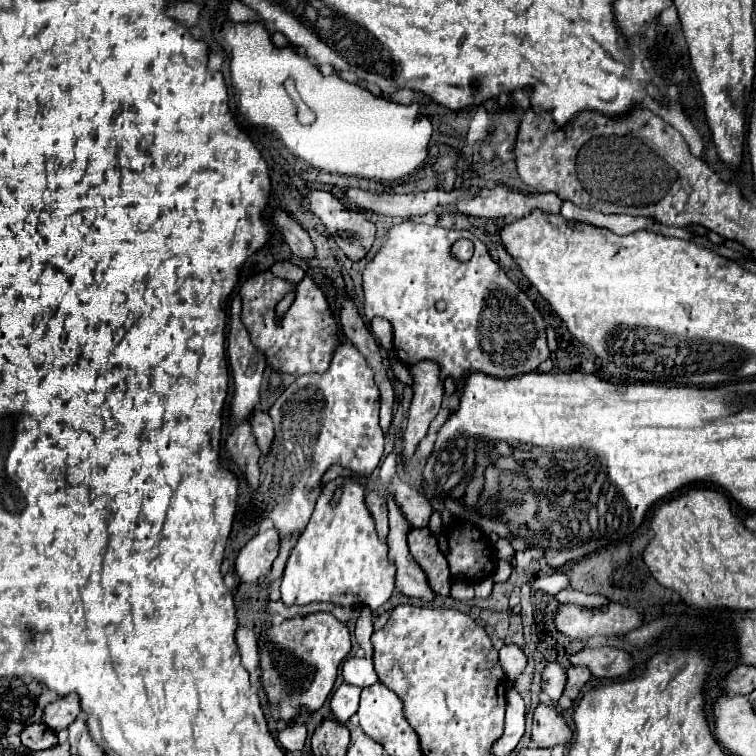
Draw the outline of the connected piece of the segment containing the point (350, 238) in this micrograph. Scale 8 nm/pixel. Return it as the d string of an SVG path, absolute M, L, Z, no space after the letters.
M310 192L310 210L322 220L338 248L350 260L362 260L376 240L376 226L362 212L348 210L330 192Z

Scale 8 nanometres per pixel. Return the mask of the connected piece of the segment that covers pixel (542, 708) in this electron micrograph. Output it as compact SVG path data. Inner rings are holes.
M540 704L532 716L532 742L540 748L552 748L556 744L566 746L572 740L572 730L564 718L546 704Z

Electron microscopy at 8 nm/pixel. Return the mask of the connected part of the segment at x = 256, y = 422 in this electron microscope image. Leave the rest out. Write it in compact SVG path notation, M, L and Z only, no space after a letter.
M256 410L256 412L252 414L252 430L254 430L256 442L260 444L262 456L268 456L270 444L272 444L272 440L274 440L274 424L272 424L270 416L268 416L266 412Z

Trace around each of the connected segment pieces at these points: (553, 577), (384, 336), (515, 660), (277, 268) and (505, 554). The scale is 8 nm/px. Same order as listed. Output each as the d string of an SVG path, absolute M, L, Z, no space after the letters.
M554 572L554 574L548 574L548 576L538 576L534 580L528 582L532 590L542 590L546 594L556 594L560 592L562 588L568 586L566 582L566 576L562 572Z
M374 317L370 321L370 330L381 348L386 351L393 349L393 328L386 319Z
M506 644L506 646L502 646L502 650L500 650L500 664L502 664L506 676L508 676L510 680L516 680L516 676L518 676L518 674L524 670L524 666L526 666L526 656L524 656L524 652L522 652L520 646Z
M278 262L278 264L274 264L270 270L272 270L274 276L284 278L284 280L288 280L288 282L294 284L294 286L296 286L298 282L302 282L302 278L304 278L304 270L298 268L298 266L294 266L294 264L290 264L290 262Z
M500 538L500 540L494 544L494 548L496 548L498 558L502 558L502 560L510 560L510 558L514 556L514 548L512 548L512 544L510 544L506 538Z

